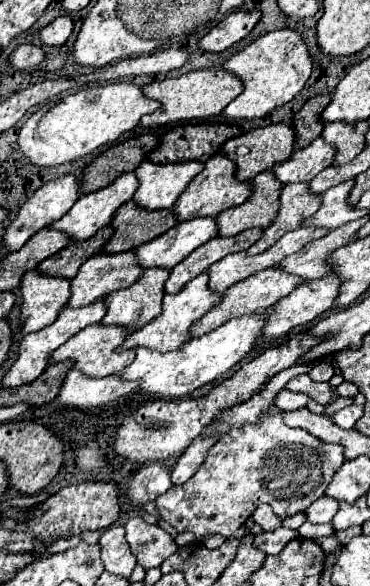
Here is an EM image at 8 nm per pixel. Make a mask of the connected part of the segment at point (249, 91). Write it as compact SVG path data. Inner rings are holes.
M279 29L279 31L265 33L263 37L253 41L249 47L245 47L237 55L233 55L223 65L223 69L239 75L239 79L245 85L243 93L225 107L223 115L241 115L241 117L227 117L231 121L259 119L259 117L267 115L269 111L273 111L275 107L281 107L287 101L291 101L303 89L305 81L309 79L309 75L313 71L313 61L311 61L311 55L307 51L303 37L297 31Z

